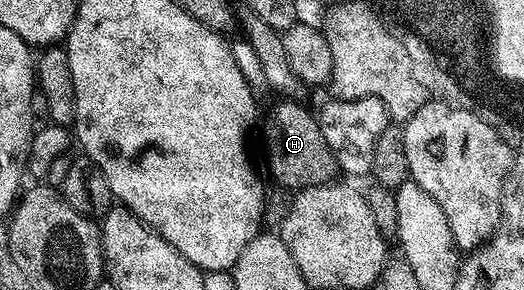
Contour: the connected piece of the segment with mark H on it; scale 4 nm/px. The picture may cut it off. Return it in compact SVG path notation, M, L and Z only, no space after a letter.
M288 98L273 108L265 124L265 144L269 147L269 172L276 183L290 190L300 190L328 184L338 175L339 169L331 154L331 146L323 139L323 130L316 115L308 112L304 103Z

